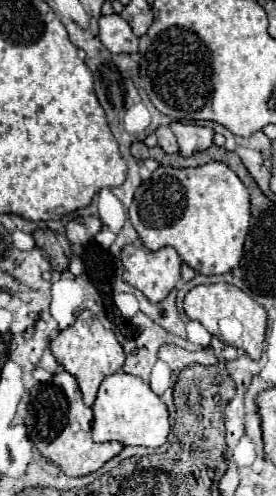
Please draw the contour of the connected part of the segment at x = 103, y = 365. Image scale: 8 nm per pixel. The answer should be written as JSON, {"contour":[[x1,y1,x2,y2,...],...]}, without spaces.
{"contour":[[82,310,74,324,60,330,60,334,50,342,50,348,52,348,52,354,56,356,58,364,76,378,86,406,94,404,100,382,106,376,118,372,124,364,124,350,122,350,120,342,116,340,112,330,106,330,90,310]]}

